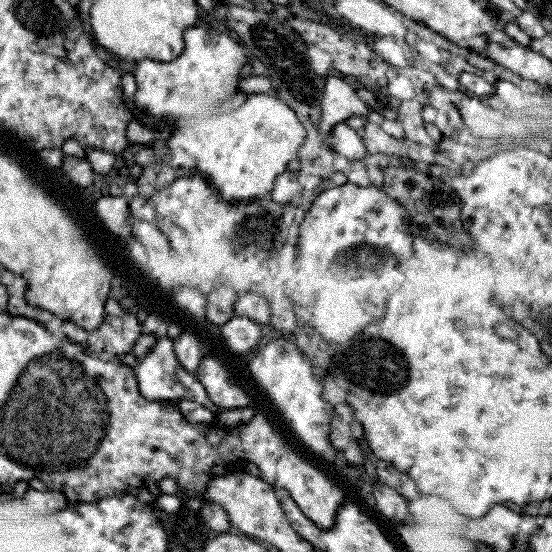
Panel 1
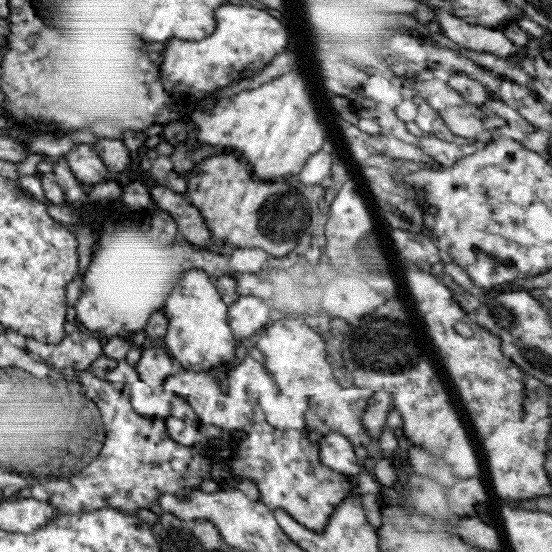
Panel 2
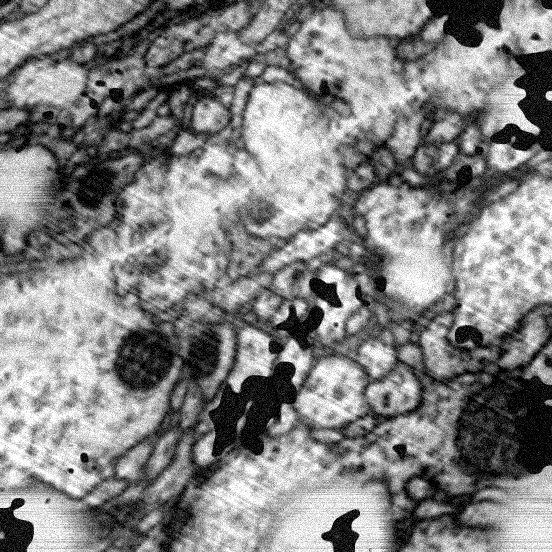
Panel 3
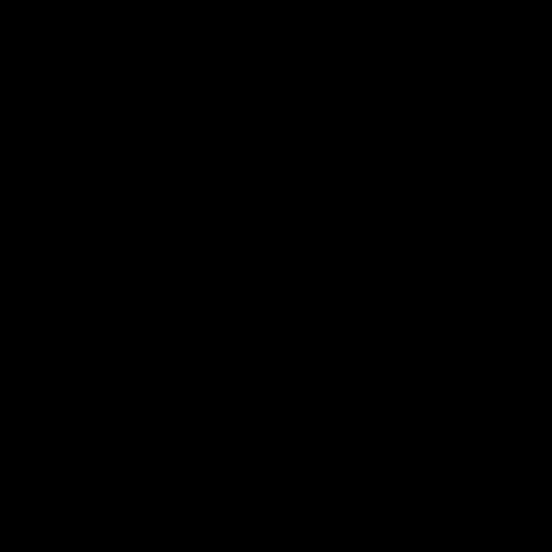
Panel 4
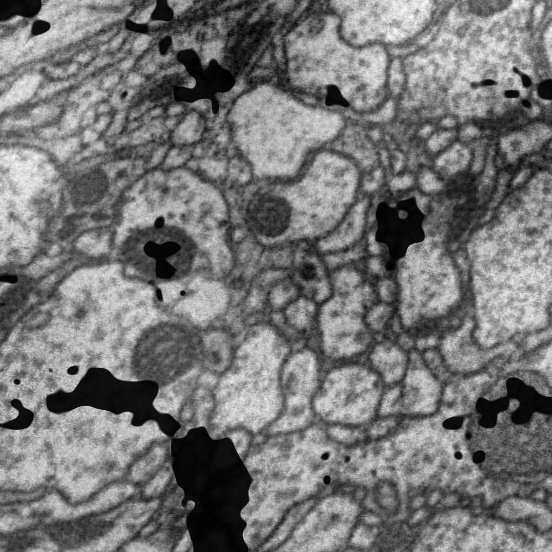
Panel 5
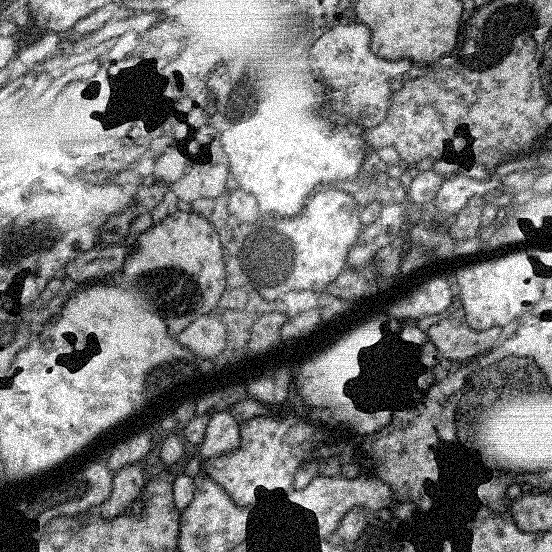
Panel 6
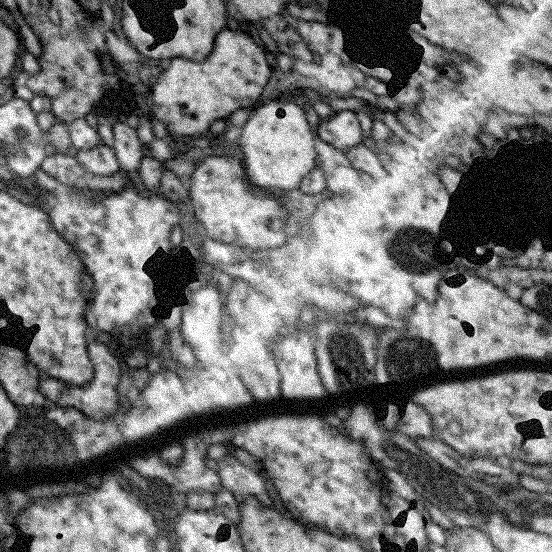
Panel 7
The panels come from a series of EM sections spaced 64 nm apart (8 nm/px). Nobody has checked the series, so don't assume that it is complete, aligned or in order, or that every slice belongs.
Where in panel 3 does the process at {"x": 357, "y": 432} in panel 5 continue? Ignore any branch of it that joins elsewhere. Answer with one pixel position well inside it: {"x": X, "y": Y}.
{"x": 324, "y": 436}

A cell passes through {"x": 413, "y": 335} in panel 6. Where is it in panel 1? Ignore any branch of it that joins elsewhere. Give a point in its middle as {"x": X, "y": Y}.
{"x": 157, "y": 325}

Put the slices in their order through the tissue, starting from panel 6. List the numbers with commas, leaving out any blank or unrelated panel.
6, 2, 1, 5, 3, 7

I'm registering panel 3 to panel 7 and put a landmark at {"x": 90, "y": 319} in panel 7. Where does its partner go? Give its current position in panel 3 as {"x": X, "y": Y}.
{"x": 445, "y": 293}

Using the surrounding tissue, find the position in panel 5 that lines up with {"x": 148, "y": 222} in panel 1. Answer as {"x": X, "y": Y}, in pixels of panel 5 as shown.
{"x": 367, "y": 197}

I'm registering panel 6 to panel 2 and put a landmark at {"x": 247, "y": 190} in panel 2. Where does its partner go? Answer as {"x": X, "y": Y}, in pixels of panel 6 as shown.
{"x": 303, "y": 223}

